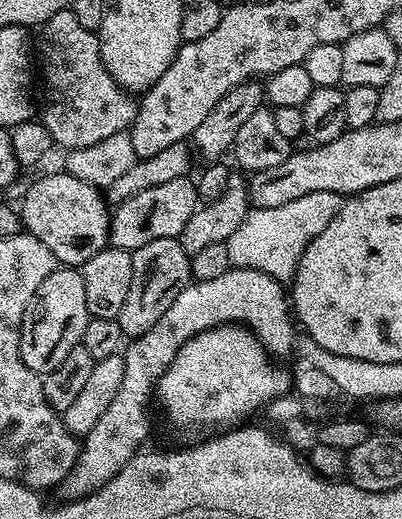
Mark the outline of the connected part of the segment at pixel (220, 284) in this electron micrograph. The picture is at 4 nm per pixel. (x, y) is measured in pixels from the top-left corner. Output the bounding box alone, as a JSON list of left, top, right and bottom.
[61,267,297,500]

